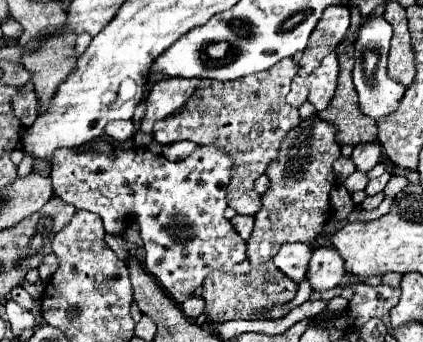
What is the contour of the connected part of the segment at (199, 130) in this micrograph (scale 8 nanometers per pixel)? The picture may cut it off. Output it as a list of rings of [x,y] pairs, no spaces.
[[[284,58],[282,62],[278,62],[278,66],[262,74],[252,74],[230,82],[202,80],[196,90],[196,96],[200,100],[190,98],[178,114],[156,122],[154,140],[160,144],[190,140],[198,146],[218,146],[228,152],[228,156],[232,158],[228,206],[238,214],[254,216],[260,208],[260,196],[254,192],[254,180],[264,174],[268,162],[276,158],[280,142],[288,134],[288,130],[292,130],[300,122],[298,110],[284,100],[294,76],[296,62],[292,58]]]

